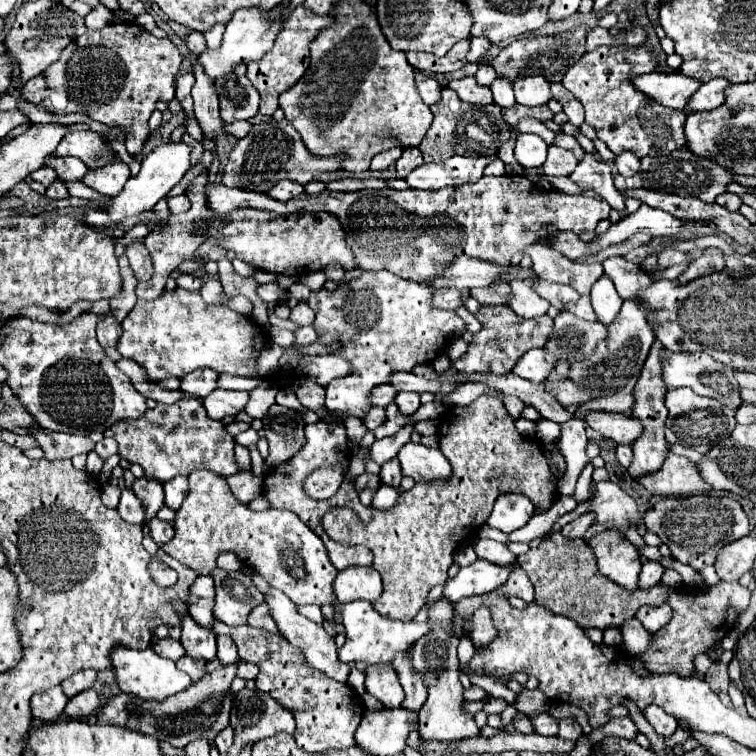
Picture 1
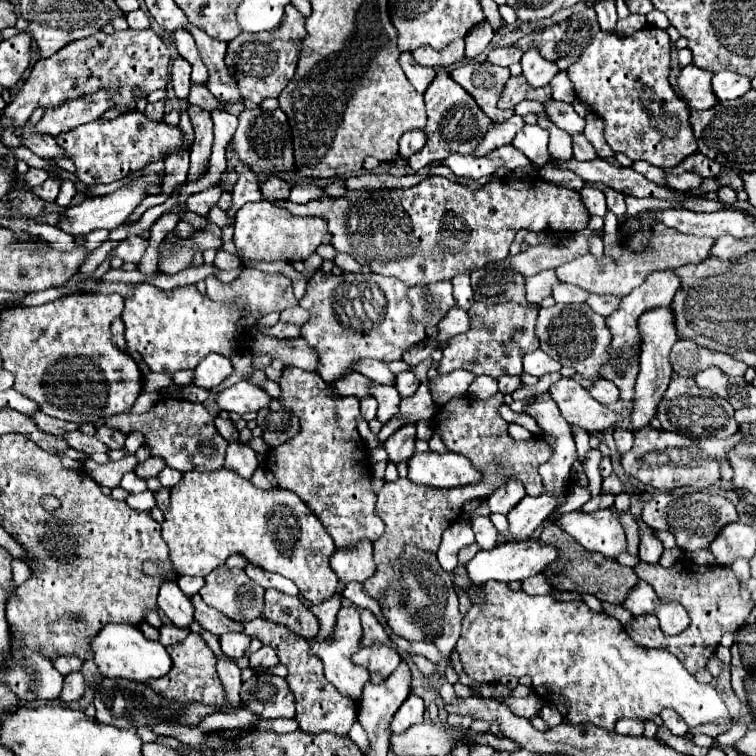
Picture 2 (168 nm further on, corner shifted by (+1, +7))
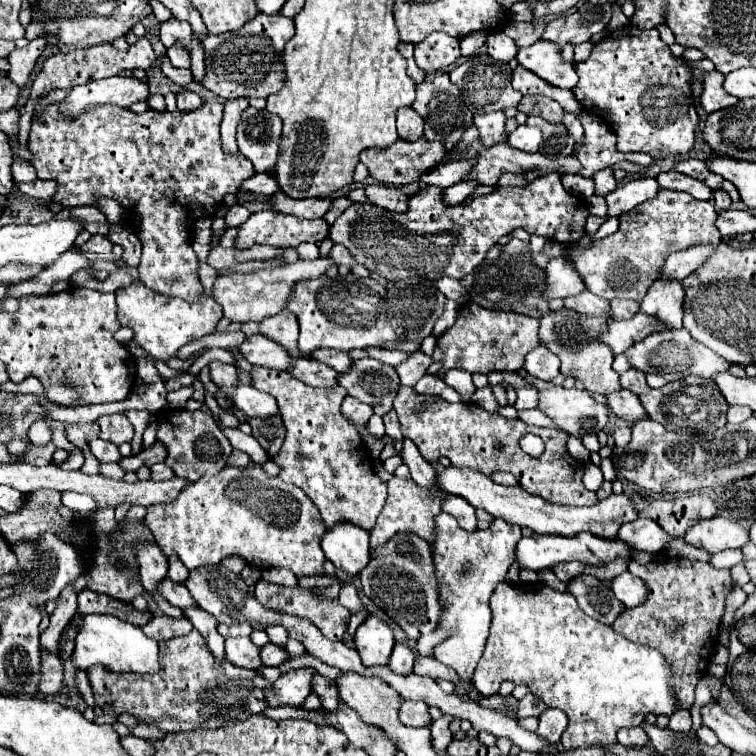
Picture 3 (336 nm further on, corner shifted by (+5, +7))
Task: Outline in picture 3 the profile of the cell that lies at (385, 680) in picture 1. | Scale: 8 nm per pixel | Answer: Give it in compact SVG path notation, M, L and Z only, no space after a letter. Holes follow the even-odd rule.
M370 615L354 633L356 651L366 667L372 665L388 665L388 659L394 649L392 629L380 621L378 617Z

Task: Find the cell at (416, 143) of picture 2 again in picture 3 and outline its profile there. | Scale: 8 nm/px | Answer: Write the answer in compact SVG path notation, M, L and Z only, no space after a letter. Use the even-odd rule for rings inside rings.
M412 107L398 111L398 137L406 141L418 141L424 135L424 121Z

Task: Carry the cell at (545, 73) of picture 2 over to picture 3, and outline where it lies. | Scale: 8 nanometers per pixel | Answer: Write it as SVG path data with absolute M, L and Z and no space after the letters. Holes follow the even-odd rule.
M536 41L530 47L522 47L516 59L524 69L536 73L540 79L560 89L572 89L578 83L574 65L564 63L560 49L548 41Z

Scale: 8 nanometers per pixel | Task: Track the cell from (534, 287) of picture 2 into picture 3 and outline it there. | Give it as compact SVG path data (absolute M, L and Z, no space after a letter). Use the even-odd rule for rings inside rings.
M564 257L552 259L544 271L546 271L546 287L542 289L544 299L552 299L552 297L564 299L568 295L578 295L580 291L584 291L584 283L580 275L572 271L572 265L568 259Z

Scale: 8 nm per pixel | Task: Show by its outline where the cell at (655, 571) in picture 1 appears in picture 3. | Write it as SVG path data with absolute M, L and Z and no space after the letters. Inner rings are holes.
M638 517L636 521L624 523L624 527L620 527L618 539L622 539L624 543L628 543L630 547L634 547L638 551L660 553L672 537L666 535L666 531L652 519Z

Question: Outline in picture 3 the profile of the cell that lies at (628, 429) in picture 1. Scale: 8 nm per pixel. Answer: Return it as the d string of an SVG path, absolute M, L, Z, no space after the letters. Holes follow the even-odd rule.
M532 379L540 391L540 411L554 419L554 423L568 435L584 435L602 431L608 423L608 407L596 403L588 391L572 387L558 387L548 381Z

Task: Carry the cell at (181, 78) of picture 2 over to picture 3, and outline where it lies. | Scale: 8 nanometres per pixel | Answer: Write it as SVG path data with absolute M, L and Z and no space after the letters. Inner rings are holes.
M170 47L166 55L168 55L172 67L190 67L190 55L182 47Z

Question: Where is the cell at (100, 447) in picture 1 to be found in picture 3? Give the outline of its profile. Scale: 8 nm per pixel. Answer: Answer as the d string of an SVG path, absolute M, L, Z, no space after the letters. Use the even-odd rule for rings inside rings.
M124 413L104 415L98 419L98 425L100 425L100 439L110 441L114 445L130 443L134 437L134 427L130 425Z

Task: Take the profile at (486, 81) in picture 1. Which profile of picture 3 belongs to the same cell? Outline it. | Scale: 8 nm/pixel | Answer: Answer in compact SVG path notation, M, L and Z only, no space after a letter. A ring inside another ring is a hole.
M490 33L486 45L488 45L488 55L494 57L496 61L508 63L518 53L518 45L504 33Z

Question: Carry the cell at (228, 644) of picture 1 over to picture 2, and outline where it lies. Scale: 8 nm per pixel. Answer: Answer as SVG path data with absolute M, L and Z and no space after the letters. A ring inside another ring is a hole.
M226 633L220 637L220 645L222 645L222 651L232 657L232 659L238 659L238 657L248 657L248 647L250 647L250 637L244 635L244 633Z

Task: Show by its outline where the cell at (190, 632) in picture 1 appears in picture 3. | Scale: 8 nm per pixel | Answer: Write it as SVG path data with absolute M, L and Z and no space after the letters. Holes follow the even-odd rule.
M140 547L140 579L148 593L158 593L158 585L168 577L168 561L160 547Z

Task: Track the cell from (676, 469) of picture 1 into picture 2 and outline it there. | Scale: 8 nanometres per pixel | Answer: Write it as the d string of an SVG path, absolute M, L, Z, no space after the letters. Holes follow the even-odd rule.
M648 425L644 431L634 433L634 447L622 455L622 467L628 475L662 491L672 491L676 487L704 489L720 481L718 459L728 459L728 451L738 443L742 443L740 431L728 439L688 439L684 435Z

